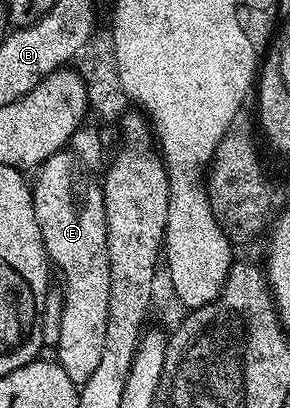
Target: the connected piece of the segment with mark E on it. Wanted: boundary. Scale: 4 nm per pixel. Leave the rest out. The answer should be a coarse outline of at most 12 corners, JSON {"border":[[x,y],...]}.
{"border":[[73,155],[32,180],[57,275],[57,363],[81,386],[100,366],[110,297],[101,191],[81,204]]}

